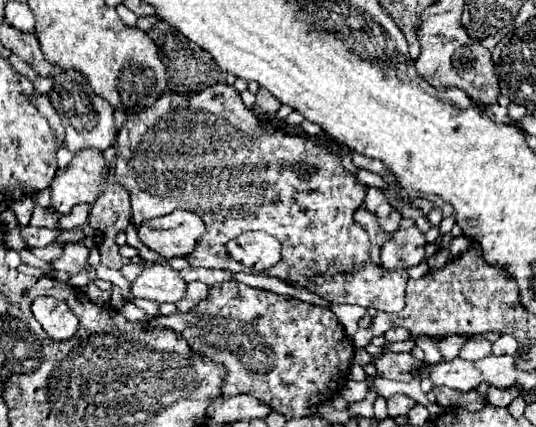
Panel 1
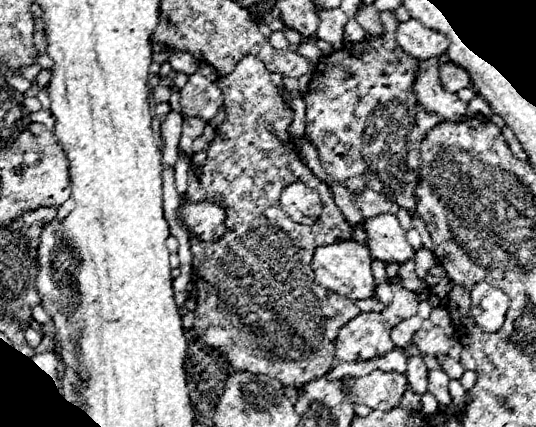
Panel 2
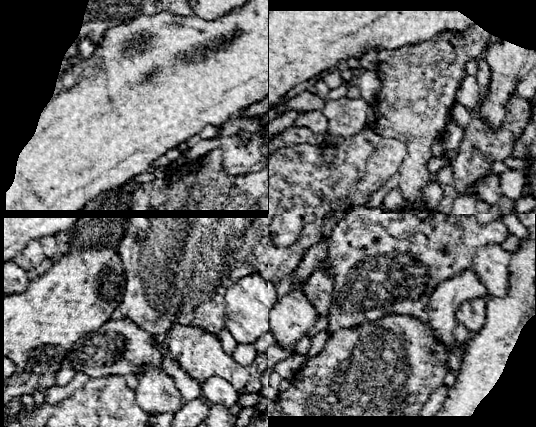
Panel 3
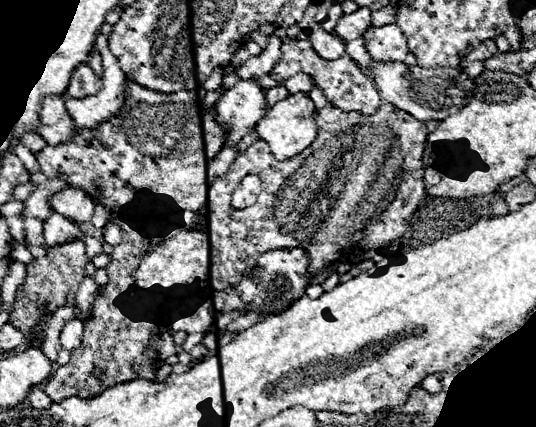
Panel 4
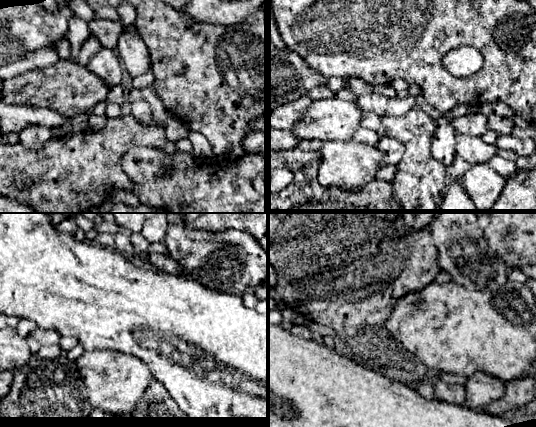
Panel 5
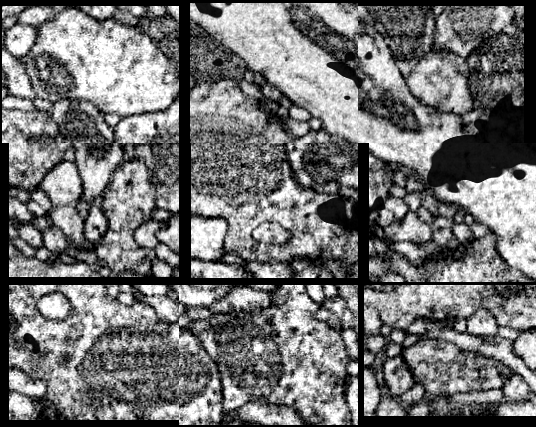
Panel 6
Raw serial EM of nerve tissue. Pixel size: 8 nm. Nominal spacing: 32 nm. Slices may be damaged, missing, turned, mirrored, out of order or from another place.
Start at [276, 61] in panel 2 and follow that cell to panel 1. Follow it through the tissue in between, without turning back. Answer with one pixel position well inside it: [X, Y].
[468, 297]

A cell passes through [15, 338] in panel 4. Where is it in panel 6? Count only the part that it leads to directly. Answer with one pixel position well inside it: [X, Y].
[515, 386]

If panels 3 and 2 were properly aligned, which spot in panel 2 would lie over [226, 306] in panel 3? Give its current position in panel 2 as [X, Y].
[333, 288]

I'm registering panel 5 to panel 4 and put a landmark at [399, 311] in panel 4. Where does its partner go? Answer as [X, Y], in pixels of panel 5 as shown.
[290, 386]

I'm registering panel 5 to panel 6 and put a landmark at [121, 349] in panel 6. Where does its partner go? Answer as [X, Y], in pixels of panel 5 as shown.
[390, 34]

